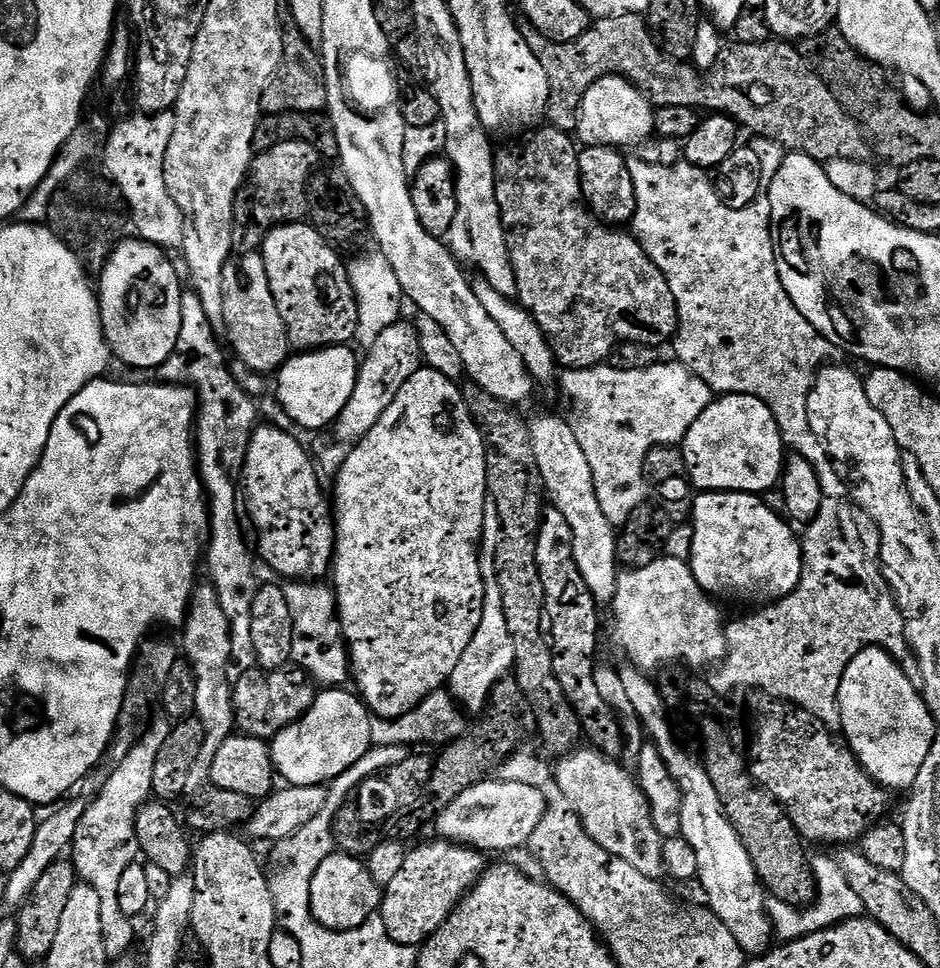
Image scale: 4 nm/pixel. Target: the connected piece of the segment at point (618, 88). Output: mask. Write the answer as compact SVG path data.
M604 76L586 94L580 103L580 114L574 125L575 135L584 146L606 146L629 150L640 144L656 131L654 105L634 87L629 80L620 76Z

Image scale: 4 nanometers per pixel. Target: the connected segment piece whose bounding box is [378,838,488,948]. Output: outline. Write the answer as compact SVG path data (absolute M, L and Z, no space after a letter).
M439 838L433 841L411 849L405 855L397 877L386 884L382 892L378 918L391 940L399 945L415 948L423 945L477 883L488 864L479 849Z

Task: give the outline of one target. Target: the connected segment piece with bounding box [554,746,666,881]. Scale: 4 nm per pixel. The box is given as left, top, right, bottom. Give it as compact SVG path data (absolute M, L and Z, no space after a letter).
M584 746L567 753L557 763L560 765L555 765L554 782L569 799L586 834L590 834L602 850L614 854L614 858L622 858L622 862L630 862L630 866L646 874L646 878L663 881L665 837L660 836L654 826L652 808L639 783L633 777L631 780L616 763L603 752Z

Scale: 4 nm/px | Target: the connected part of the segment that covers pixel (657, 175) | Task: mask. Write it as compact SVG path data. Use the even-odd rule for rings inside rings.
M755 137L750 146L761 163L761 181L758 194L746 207L732 208L721 202L709 173L685 160L672 166L629 157L627 169L634 183L636 210L630 230L646 254L663 272L674 295L679 314L674 345L675 359L685 364L702 382L706 382L716 394L746 394L756 396L774 414L784 437L785 445L795 455L806 458L822 482L837 479L837 465L825 448L821 433L812 429L813 417L808 411L808 395L816 373L827 365L834 349L832 343L804 317L790 301L786 288L778 274L775 237L771 223L772 211L768 188L785 158L780 144Z

